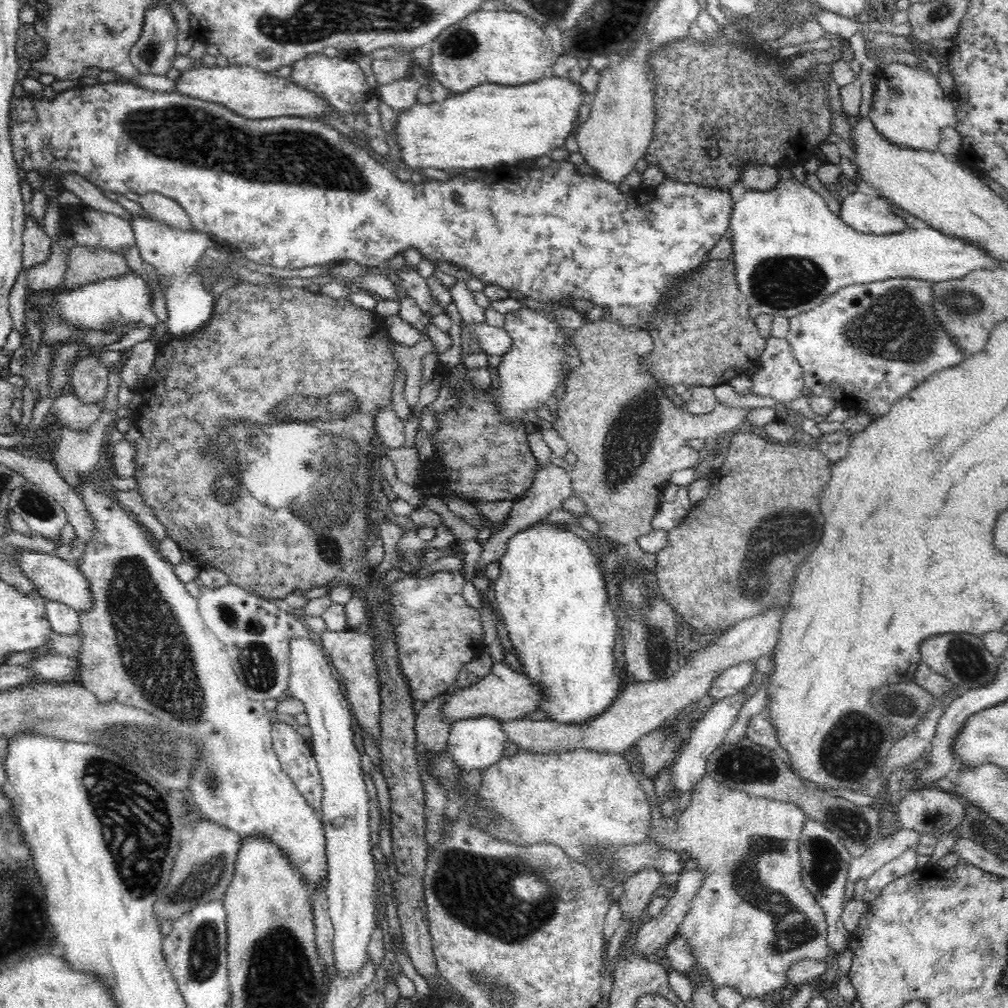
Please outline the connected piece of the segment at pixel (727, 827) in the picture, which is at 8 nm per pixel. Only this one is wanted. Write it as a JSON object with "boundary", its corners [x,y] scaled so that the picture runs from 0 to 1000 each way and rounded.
{"boundary":[[[628,741],[616,748],[647,798],[642,828],[644,835],[653,836],[669,845],[683,845],[685,851],[690,853],[691,863],[697,865],[694,881],[671,922],[671,928],[686,938],[686,947],[691,958],[701,966],[707,978],[725,978],[737,989],[765,987],[787,978],[782,973],[780,962],[792,952],[817,953],[823,941],[819,906],[796,875],[792,837],[799,821],[798,815],[803,813],[798,803],[786,795],[742,790],[699,768],[688,780],[683,802],[668,813],[659,811],[653,803],[648,775],[639,771],[637,757],[628,746]]]}

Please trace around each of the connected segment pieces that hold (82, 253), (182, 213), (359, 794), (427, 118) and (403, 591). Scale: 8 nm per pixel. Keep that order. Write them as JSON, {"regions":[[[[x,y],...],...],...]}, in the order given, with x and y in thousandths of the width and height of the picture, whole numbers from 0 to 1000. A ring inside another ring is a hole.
{"regions":[[[[85,243],[72,244],[66,253],[67,266],[63,271],[63,286],[79,286],[79,284],[85,284],[91,280],[99,280],[99,278],[107,278],[107,276],[119,276],[130,268],[121,250],[115,251],[107,247]]],[[[146,190],[138,193],[136,201],[141,204],[147,214],[157,219],[162,219],[175,228],[192,227],[185,208],[177,200],[174,200],[172,196],[167,196],[157,190]]],[[[299,631],[290,633],[287,654],[289,668],[285,689],[302,697],[310,726],[309,744],[320,776],[318,813],[326,863],[324,904],[331,920],[333,969],[352,969],[365,948],[364,937],[373,918],[371,879],[377,874],[367,838],[367,792],[357,761],[359,745],[349,735],[348,698],[331,674],[317,638]]],[[[548,75],[548,77],[536,77],[534,81],[528,81],[525,83],[518,83],[516,86],[510,85],[500,85],[494,84],[491,82],[481,82],[467,89],[464,89],[460,92],[452,92],[448,93],[448,95],[444,96],[438,102],[430,103],[417,103],[414,102],[408,109],[393,112],[394,116],[394,124],[393,127],[390,128],[390,132],[392,137],[395,139],[395,144],[397,144],[397,148],[399,149],[398,157],[404,165],[404,169],[408,169],[409,172],[413,171],[414,168],[420,167],[435,167],[437,169],[444,169],[444,168],[456,168],[456,169],[470,169],[470,168],[488,168],[491,165],[507,164],[512,162],[515,159],[528,158],[532,159],[535,155],[540,155],[540,153],[544,154],[548,149],[552,149],[553,147],[558,147],[561,145],[563,138],[566,135],[567,131],[571,131],[568,128],[569,119],[571,119],[574,114],[575,105],[577,105],[579,101],[579,92],[576,89],[576,86],[571,81],[566,81],[564,77],[552,77]]],[[[438,566],[425,573],[403,571],[393,575],[386,587],[384,599],[387,599],[387,618],[392,627],[394,639],[394,655],[398,670],[405,676],[405,684],[410,694],[420,694],[424,697],[431,690],[438,689],[452,678],[456,664],[464,659],[474,647],[480,645],[477,610],[462,598],[458,590],[463,576],[456,567]]]]}

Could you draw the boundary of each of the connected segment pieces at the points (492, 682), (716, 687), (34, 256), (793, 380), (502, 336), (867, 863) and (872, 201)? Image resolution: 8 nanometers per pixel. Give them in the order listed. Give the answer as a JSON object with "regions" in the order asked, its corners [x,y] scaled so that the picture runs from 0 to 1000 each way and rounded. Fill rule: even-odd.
{"regions":[[[[490,656],[486,667],[468,683],[458,683],[446,687],[439,698],[439,710],[447,716],[460,714],[460,712],[476,712],[485,710],[492,714],[502,715],[519,713],[524,706],[535,704],[539,695],[536,682],[518,667],[508,665],[502,658]]],[[[738,656],[730,661],[719,663],[710,673],[703,688],[707,693],[720,693],[734,688],[746,677],[750,667],[748,656]]],[[[27,212],[23,228],[23,266],[30,268],[36,262],[44,262],[51,247],[52,238],[43,224],[38,223],[34,216]]],[[[766,332],[762,335],[759,347],[753,355],[753,361],[755,361],[755,366],[746,372],[746,389],[734,392],[764,393],[775,400],[786,399],[786,397],[797,393],[796,387],[798,387],[799,377],[795,371],[795,363],[786,351],[780,334],[771,335]]],[[[483,319],[480,321],[470,321],[470,323],[456,322],[457,330],[464,330],[474,336],[478,343],[478,348],[490,353],[500,353],[509,343],[508,334],[500,324],[486,323]]],[[[891,821],[885,828],[874,828],[855,849],[846,851],[842,857],[839,879],[841,885],[847,883],[851,873],[861,873],[877,857],[893,849],[898,843],[912,837],[913,826]]],[[[849,189],[839,193],[833,200],[832,215],[851,230],[879,233],[902,226],[899,218],[891,214],[876,195],[867,196]]]]}

